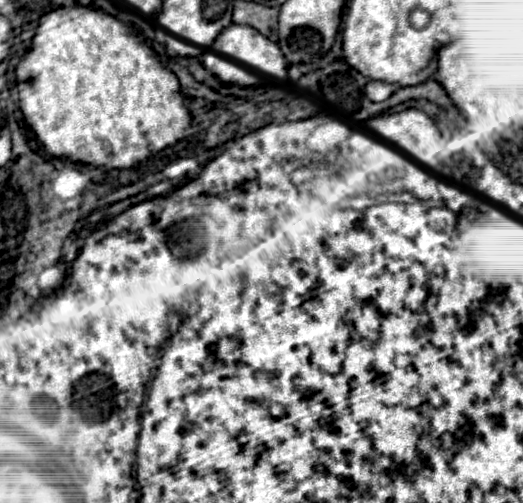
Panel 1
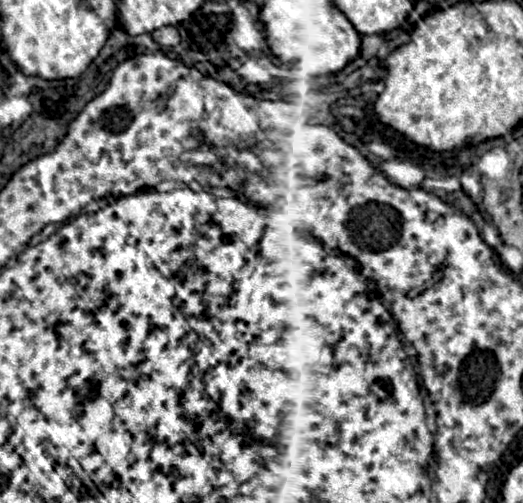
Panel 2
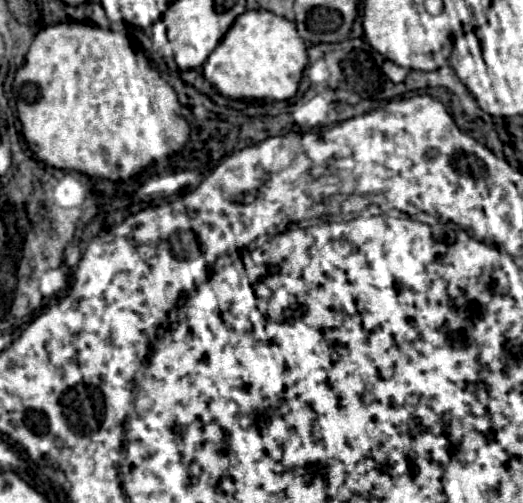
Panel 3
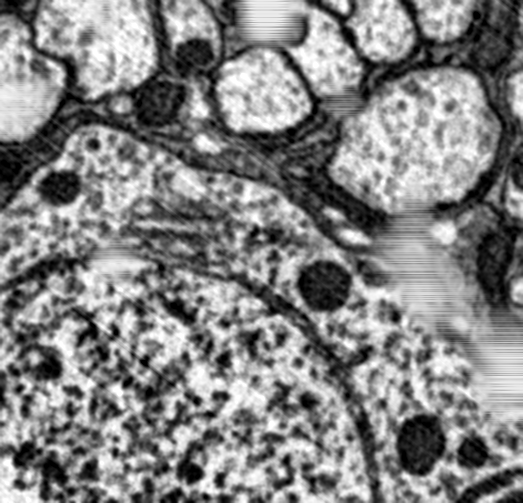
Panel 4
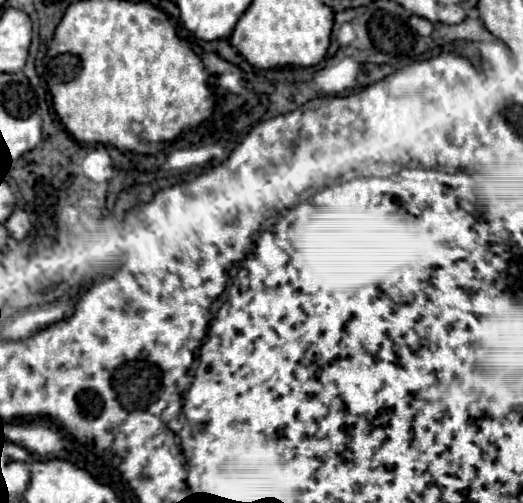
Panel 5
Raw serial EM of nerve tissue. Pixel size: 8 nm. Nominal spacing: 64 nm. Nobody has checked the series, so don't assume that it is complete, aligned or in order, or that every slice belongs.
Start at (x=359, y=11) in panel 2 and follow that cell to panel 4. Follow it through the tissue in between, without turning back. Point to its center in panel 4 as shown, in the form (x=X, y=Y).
(x=312, y=37)

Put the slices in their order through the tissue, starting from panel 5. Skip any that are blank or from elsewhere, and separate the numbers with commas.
5, 3, 1, 4, 2

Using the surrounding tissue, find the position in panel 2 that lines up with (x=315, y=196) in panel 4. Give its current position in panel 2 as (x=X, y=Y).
(x=364, y=136)

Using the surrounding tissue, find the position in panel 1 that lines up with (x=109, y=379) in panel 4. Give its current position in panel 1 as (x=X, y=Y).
(x=413, y=332)

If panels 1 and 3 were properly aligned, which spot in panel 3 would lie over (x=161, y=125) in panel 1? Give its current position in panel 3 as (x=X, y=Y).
(x=159, y=135)

